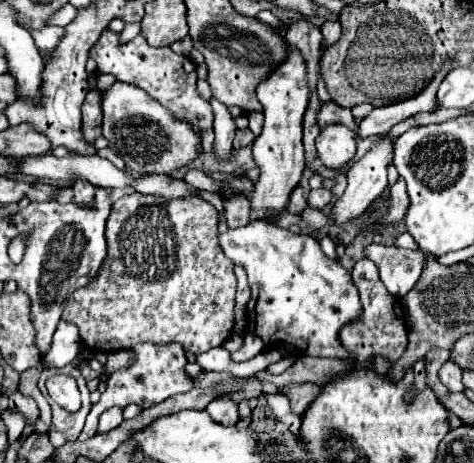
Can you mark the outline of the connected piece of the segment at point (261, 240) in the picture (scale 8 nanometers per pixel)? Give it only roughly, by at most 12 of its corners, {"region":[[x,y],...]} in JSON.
{"region":[[270,222],[220,234],[252,288],[234,362],[292,344],[348,358],[362,304],[316,238]]}

